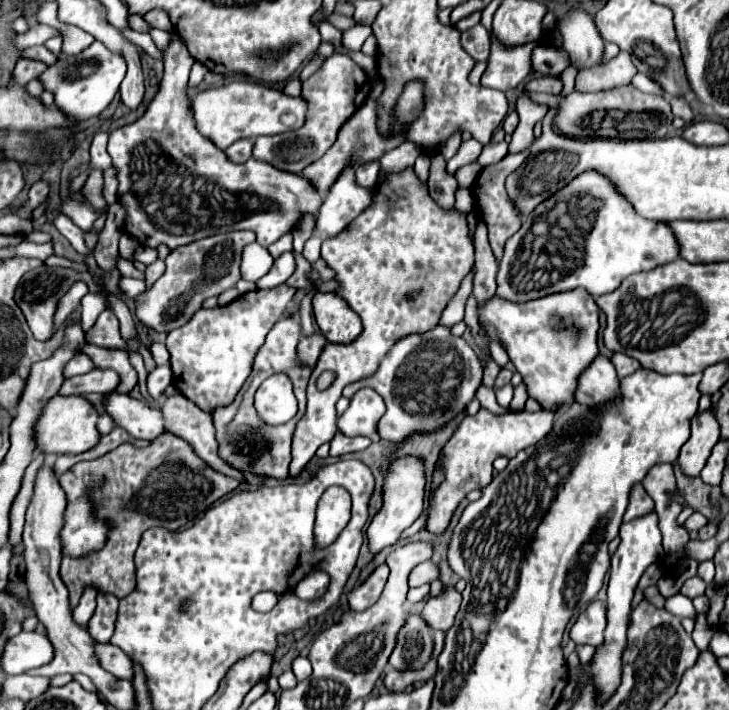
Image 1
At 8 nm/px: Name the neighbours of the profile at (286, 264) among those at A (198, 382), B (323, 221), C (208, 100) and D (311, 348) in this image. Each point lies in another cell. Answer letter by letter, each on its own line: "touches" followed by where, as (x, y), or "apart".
A: touches (271, 288)
B: apart
C: apart
D: apart

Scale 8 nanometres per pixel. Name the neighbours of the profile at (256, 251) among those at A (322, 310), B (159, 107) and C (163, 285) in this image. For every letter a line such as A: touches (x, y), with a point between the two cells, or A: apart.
A: apart
B: touches (260, 244)
C: touches (239, 267)

